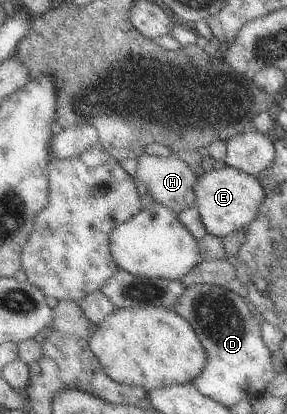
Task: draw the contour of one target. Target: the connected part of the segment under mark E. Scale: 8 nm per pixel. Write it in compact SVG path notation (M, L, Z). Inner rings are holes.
M229 166L211 170L199 177L194 194L207 233L221 238L234 231L248 228L258 216L258 207L265 199L263 188L257 178Z

